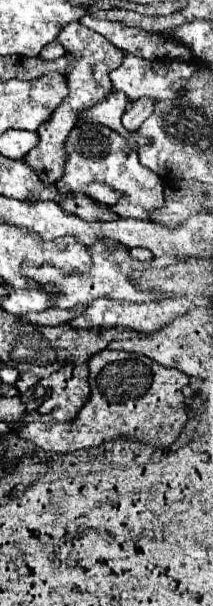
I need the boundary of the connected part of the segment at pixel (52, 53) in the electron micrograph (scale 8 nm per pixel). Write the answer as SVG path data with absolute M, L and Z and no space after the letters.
M59 41L49 43L49 45L47 45L47 47L43 47L43 51L39 53L39 57L41 57L43 61L55 61L55 59L65 57L65 55L67 55L67 51L65 51L65 47L63 47L63 45L59 45Z

